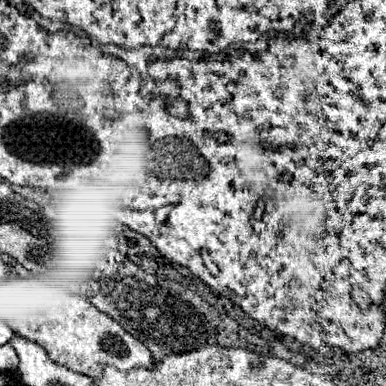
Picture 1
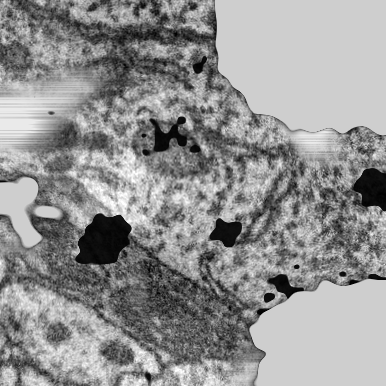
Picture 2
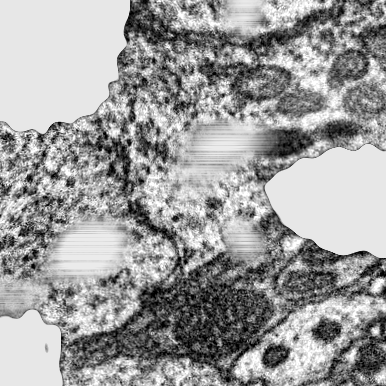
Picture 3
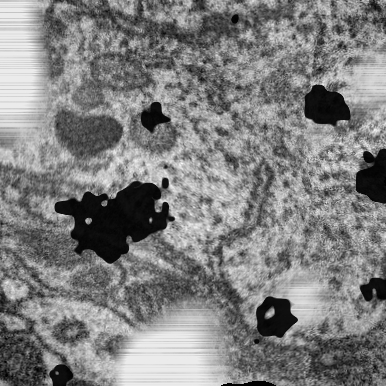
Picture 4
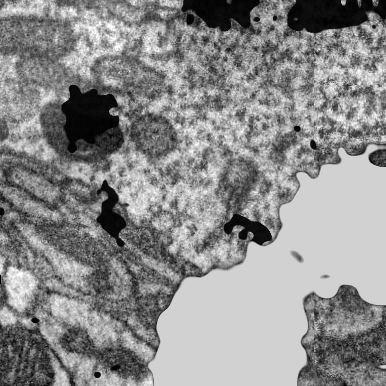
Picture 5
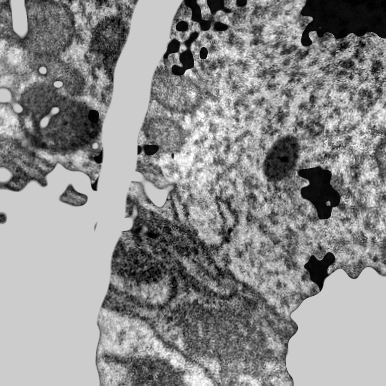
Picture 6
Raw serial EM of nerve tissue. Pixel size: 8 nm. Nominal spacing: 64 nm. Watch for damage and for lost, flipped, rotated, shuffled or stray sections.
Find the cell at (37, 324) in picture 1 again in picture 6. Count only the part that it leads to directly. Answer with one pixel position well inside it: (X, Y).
(141, 381)

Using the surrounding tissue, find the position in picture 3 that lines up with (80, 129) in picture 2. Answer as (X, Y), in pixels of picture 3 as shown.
(289, 132)

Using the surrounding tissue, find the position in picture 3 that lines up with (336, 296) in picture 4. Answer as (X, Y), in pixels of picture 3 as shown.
(43, 298)

